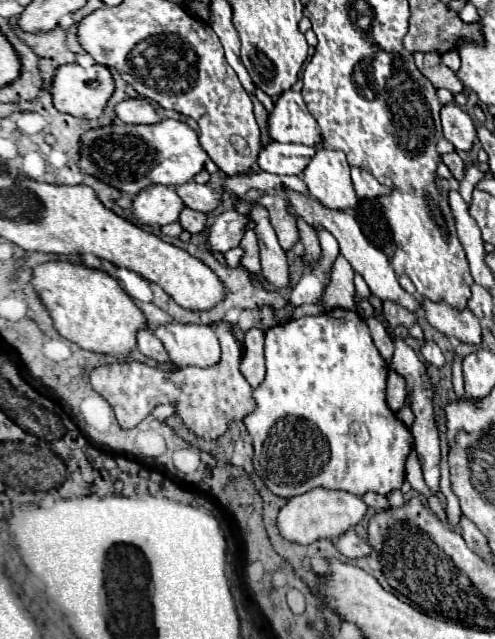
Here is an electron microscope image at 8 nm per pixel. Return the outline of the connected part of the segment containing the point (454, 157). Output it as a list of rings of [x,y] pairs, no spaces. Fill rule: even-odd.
[[[450,152],[450,154],[444,154],[442,160],[452,170],[454,178],[456,180],[462,180],[462,176],[464,176],[464,160],[460,158],[460,154],[458,152]]]

